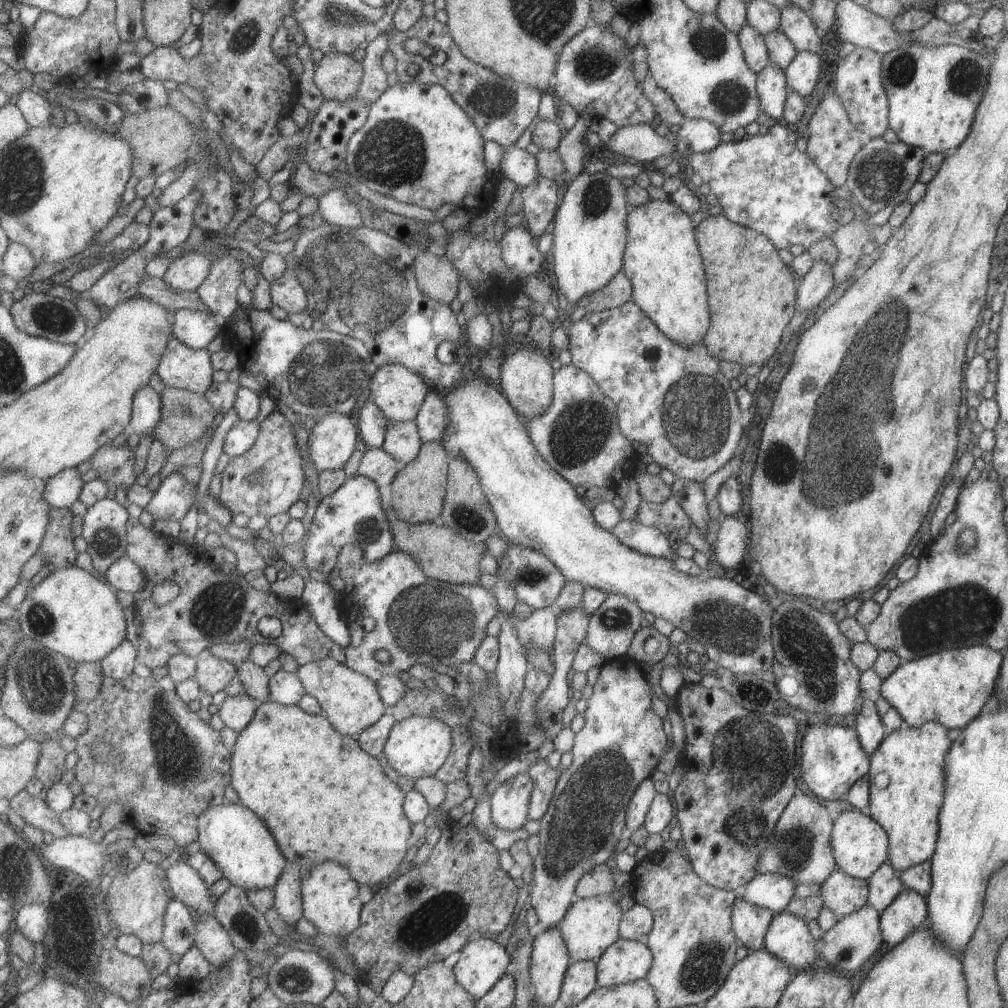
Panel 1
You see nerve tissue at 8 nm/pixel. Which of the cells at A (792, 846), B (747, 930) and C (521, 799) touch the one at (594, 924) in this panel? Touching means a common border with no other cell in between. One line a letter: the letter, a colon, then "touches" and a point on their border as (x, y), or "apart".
A: apart
B: apart
C: apart

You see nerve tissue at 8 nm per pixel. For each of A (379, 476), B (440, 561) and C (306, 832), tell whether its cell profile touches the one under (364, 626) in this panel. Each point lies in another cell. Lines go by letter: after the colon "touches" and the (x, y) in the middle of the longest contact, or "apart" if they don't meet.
A: apart
B: touches (429, 575)
C: apart

